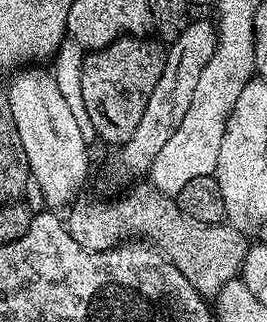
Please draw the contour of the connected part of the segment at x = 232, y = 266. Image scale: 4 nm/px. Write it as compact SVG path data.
M150 181L137 182L128 190L128 194L112 203L77 200L71 204L66 226L81 248L102 252L131 239L147 241L206 299L215 298L225 284L239 276L250 246L241 228L226 221L218 224L196 222L181 211L173 196L162 193Z

